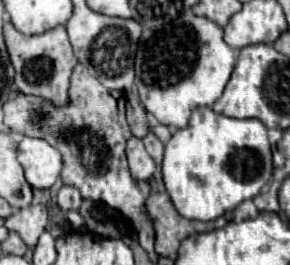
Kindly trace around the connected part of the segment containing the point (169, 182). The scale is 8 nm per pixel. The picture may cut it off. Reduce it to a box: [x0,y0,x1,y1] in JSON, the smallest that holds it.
[162,107,273,221]

